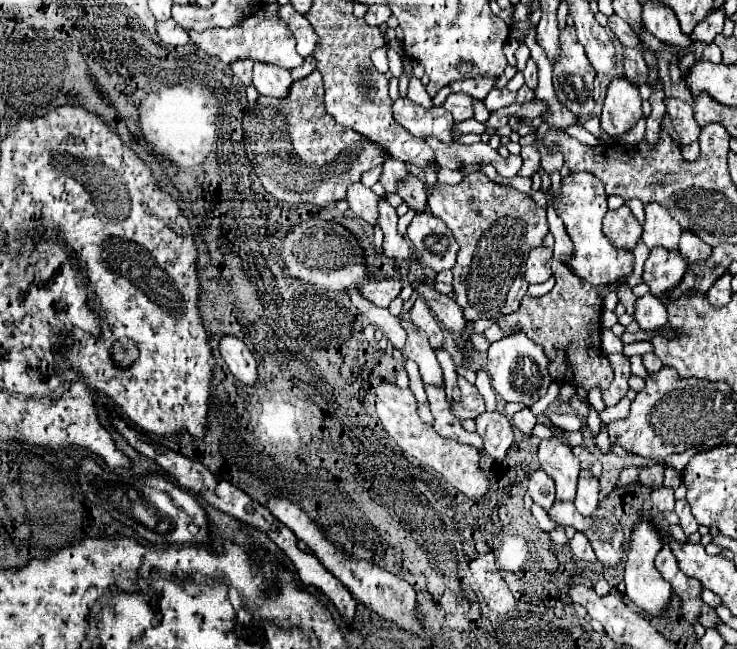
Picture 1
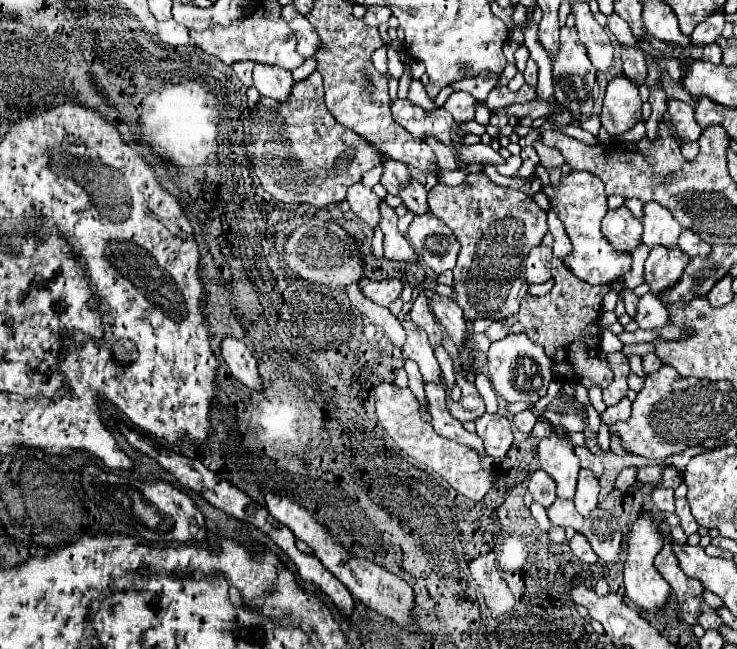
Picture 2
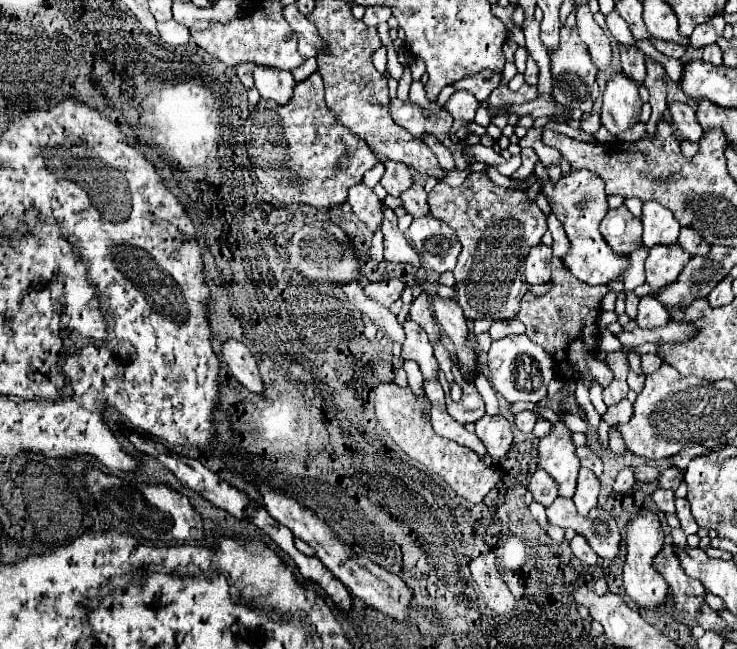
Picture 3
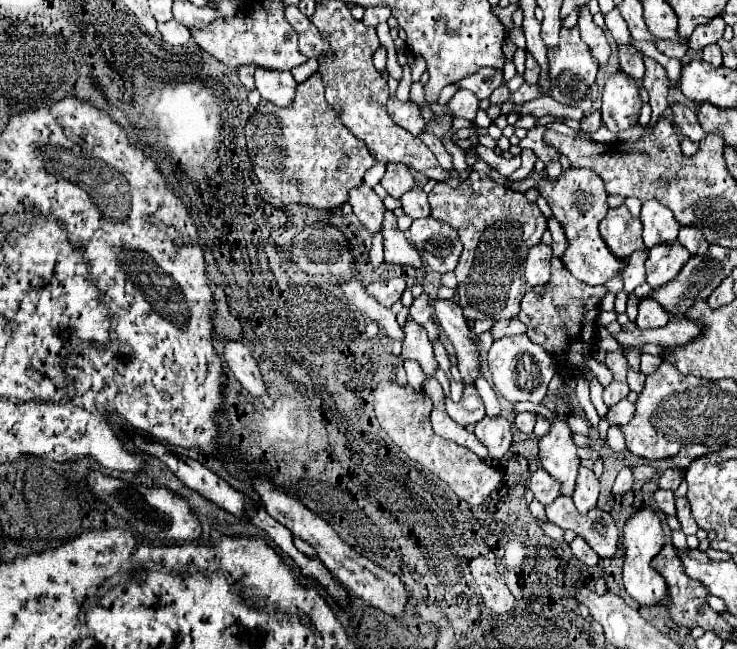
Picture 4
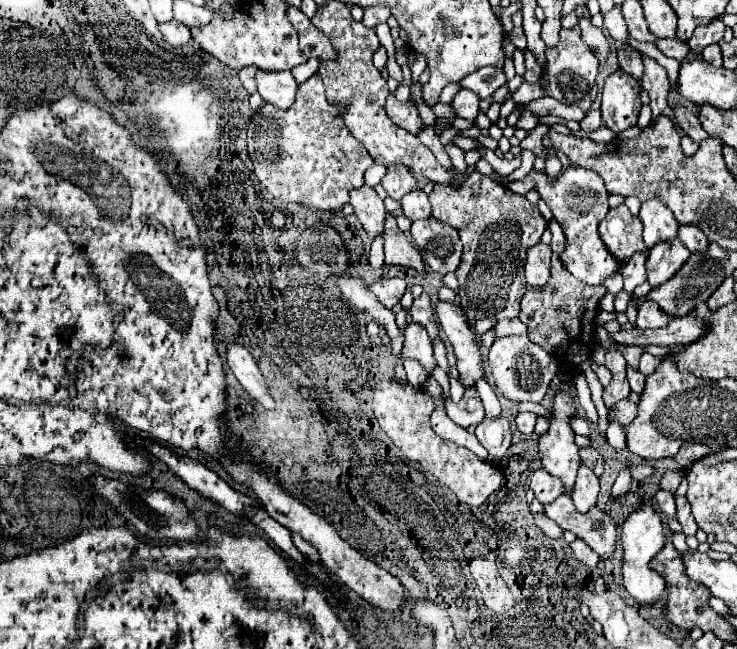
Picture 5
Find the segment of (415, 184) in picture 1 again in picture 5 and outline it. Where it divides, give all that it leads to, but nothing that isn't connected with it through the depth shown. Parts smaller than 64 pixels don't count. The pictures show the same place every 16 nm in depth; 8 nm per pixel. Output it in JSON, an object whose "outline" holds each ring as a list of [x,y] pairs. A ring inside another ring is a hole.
{"outline":[[[416,190],[416,192],[408,194],[408,196],[404,196],[402,212],[412,222],[414,220],[422,220],[422,218],[430,218],[432,216],[432,208],[430,208],[430,202],[428,202],[428,196],[422,190]]]}

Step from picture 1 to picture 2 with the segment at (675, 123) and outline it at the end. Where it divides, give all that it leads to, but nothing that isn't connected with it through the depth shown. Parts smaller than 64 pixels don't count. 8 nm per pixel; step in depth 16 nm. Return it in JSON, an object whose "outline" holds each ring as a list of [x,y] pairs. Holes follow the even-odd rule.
{"outline":[[[672,100],[672,102],[668,102],[668,112],[670,112],[672,126],[676,128],[676,134],[680,136],[682,142],[696,142],[700,138],[702,128],[696,124],[692,106]]]}

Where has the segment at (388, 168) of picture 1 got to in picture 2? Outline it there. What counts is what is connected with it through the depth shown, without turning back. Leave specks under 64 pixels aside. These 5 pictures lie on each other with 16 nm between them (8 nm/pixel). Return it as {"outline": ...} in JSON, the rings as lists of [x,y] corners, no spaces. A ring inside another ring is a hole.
{"outline":[[[394,160],[384,162],[384,174],[382,174],[380,184],[386,188],[386,192],[398,196],[400,188],[408,186],[408,180],[410,180],[410,170],[406,164],[400,164]]]}

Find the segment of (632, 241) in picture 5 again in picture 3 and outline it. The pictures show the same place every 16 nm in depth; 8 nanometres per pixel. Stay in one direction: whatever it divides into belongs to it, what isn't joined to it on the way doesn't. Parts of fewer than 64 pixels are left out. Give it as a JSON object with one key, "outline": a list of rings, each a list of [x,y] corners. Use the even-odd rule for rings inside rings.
{"outline":[[[624,204],[616,210],[608,210],[600,224],[600,234],[618,256],[630,256],[642,246],[642,224]]]}

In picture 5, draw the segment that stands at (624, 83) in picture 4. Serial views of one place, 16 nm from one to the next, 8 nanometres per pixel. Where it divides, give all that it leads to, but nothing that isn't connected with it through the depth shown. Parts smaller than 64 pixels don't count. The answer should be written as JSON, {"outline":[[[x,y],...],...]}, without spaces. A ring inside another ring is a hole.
{"outline":[[[624,70],[610,74],[602,90],[602,118],[606,128],[618,134],[630,126],[636,126],[640,108],[640,82]]]}

